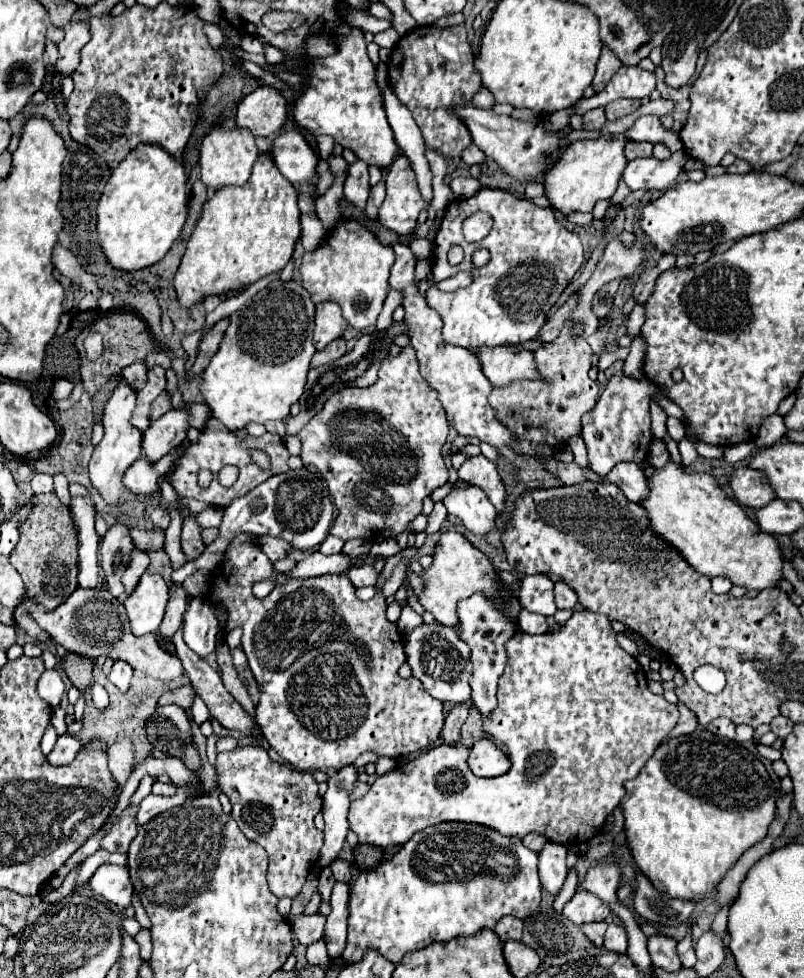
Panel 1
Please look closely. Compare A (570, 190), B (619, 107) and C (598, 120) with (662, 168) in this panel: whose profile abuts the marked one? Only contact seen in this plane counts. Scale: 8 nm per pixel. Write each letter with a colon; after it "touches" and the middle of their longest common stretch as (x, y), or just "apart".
A: touches (623, 169)
B: apart
C: apart

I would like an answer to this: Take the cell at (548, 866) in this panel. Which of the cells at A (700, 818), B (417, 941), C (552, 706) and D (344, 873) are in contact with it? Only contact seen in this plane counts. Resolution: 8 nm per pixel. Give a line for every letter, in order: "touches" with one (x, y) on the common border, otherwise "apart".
A: apart
B: touches (538, 874)
C: touches (558, 843)
D: apart

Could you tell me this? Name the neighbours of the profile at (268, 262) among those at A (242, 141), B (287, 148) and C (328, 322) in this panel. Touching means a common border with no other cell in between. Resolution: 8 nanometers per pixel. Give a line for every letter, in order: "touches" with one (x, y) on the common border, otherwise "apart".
A: touches (246, 180)
B: touches (278, 169)
C: apart

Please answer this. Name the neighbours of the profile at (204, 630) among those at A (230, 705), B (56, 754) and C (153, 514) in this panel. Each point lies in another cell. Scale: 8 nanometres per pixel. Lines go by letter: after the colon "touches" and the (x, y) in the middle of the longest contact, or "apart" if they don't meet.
A: touches (188, 645)
B: apart
C: apart

